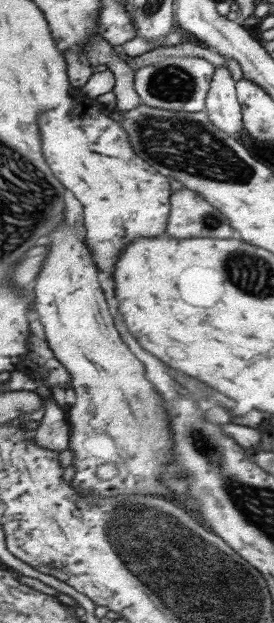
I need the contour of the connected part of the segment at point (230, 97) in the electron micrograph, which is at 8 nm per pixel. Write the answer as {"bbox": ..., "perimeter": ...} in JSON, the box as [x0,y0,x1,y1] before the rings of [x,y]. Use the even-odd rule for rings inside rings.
{"bbox":[206,66,244,137],"perimeter":[[[227,66],[214,67],[206,94],[206,118],[213,126],[231,137],[244,137],[241,122],[241,106],[236,96],[236,83]]]}

